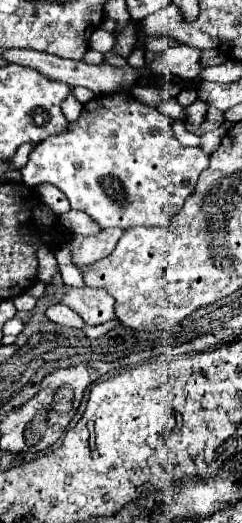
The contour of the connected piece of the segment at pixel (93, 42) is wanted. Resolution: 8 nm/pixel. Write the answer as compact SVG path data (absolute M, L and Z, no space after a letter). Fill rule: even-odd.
M98 27L98 29L92 33L92 37L90 37L90 49L100 51L102 55L106 55L112 47L114 47L114 33L108 33L108 31L104 31L102 27Z

